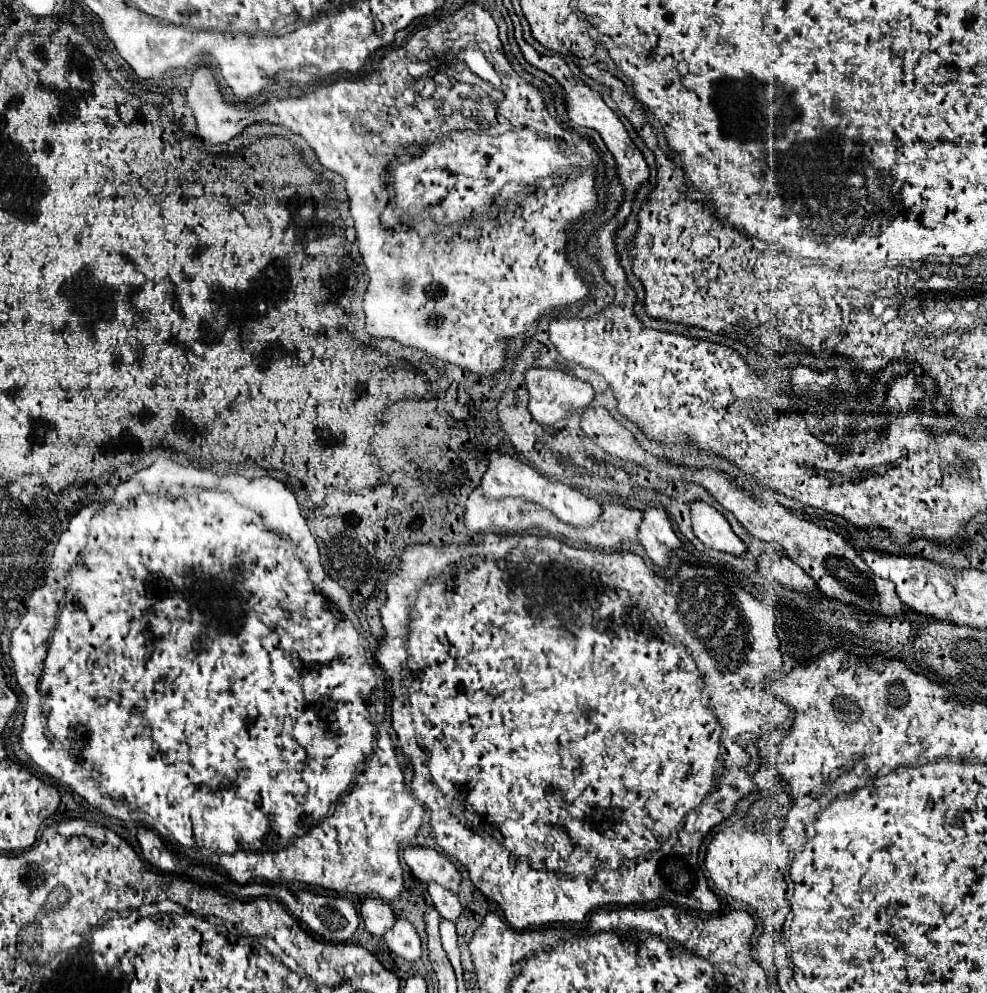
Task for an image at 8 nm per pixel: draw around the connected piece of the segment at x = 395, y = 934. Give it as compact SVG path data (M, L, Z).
M397 917L395 919L395 927L391 927L385 935L383 935L387 947L399 955L399 949L401 949L401 957L405 957L407 961L415 961L421 957L421 941L419 941L419 935L415 931L415 927L403 919L403 917Z

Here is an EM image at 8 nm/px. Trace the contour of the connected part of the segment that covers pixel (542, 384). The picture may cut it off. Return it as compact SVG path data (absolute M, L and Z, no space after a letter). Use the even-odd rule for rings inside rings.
M531 367L525 371L525 387L529 393L529 411L535 417L535 421L539 421L541 425L553 425L555 421L563 419L565 415L573 413L573 411L581 411L585 407L591 405L593 401L593 387L569 373L563 371L555 371L555 369L539 369L539 367Z

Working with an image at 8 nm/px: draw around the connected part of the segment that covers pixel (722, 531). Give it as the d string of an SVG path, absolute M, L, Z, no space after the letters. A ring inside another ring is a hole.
M693 501L689 509L691 509L693 533L699 541L703 541L707 547L731 555L743 555L745 551L743 541L733 533L727 519L715 507L711 507L705 501Z

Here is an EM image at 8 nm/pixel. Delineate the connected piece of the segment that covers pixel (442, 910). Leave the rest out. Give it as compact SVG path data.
M429 883L427 885L427 891L435 903L435 909L439 911L439 915L443 919L449 919L449 921L457 921L459 913L461 913L461 905L459 905L459 899L457 895L453 895L449 889L437 885L437 883Z

